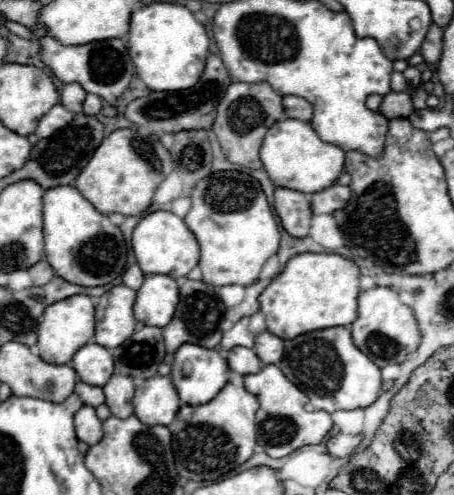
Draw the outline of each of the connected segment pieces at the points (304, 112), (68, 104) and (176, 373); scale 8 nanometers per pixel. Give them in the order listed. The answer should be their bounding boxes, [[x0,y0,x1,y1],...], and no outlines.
[[283,96,313,122],[61,84,87,112],[171,344,229,406]]

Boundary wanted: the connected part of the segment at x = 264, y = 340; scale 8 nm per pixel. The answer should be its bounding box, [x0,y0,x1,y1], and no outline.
[253,330,283,364]

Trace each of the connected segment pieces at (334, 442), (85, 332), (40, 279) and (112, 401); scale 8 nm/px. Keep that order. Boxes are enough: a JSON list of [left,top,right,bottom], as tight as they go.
[[327,434,363,458],[37,294,95,364],[29,260,55,286],[103,374,135,418]]

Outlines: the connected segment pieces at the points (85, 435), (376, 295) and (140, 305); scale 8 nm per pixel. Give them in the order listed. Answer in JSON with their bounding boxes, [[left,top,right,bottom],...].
[[73,406,103,446],[351,288,421,368],[135,274,179,326]]

